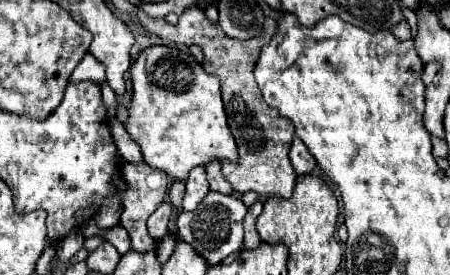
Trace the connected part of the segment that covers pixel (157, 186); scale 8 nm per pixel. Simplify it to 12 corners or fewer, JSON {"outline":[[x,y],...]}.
{"outline":[[145,163],[121,167],[127,191],[121,227],[131,251],[147,253],[155,241],[147,217],[163,203],[167,175]]}

